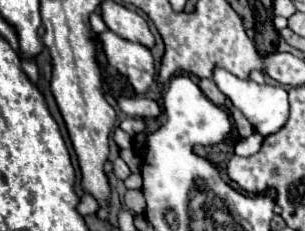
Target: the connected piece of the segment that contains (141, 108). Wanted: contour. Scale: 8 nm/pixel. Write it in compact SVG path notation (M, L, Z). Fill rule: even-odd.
M133 96L133 98L119 98L119 108L127 116L135 118L157 118L161 116L161 106L147 96Z

